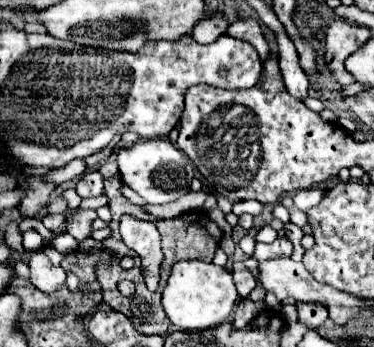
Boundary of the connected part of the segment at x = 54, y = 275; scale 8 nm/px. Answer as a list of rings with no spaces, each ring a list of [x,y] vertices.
[[[43,252],[31,256],[29,270],[31,284],[35,284],[43,294],[53,294],[53,290],[59,290],[59,286],[65,284],[65,270],[53,266]]]

